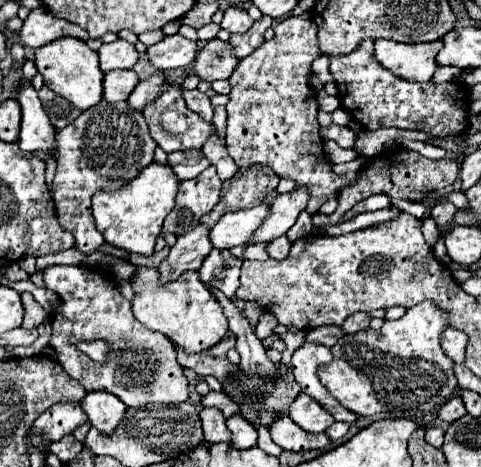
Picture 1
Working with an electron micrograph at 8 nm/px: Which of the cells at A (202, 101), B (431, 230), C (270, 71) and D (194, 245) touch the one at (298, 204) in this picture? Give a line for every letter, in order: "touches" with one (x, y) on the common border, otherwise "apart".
A: apart
B: apart
C: touches (308, 194)
D: apart

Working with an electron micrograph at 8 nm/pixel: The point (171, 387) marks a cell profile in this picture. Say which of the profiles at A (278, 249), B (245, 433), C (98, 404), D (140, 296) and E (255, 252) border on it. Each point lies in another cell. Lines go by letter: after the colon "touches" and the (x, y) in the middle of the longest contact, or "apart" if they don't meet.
A: apart
B: apart
C: touches (111, 394)
D: touches (147, 327)
E: apart

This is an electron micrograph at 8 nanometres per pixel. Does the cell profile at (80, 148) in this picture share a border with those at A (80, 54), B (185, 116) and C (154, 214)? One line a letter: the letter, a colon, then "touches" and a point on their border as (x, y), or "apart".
A: touches (92, 106)
B: touches (148, 130)
C: touches (110, 188)

